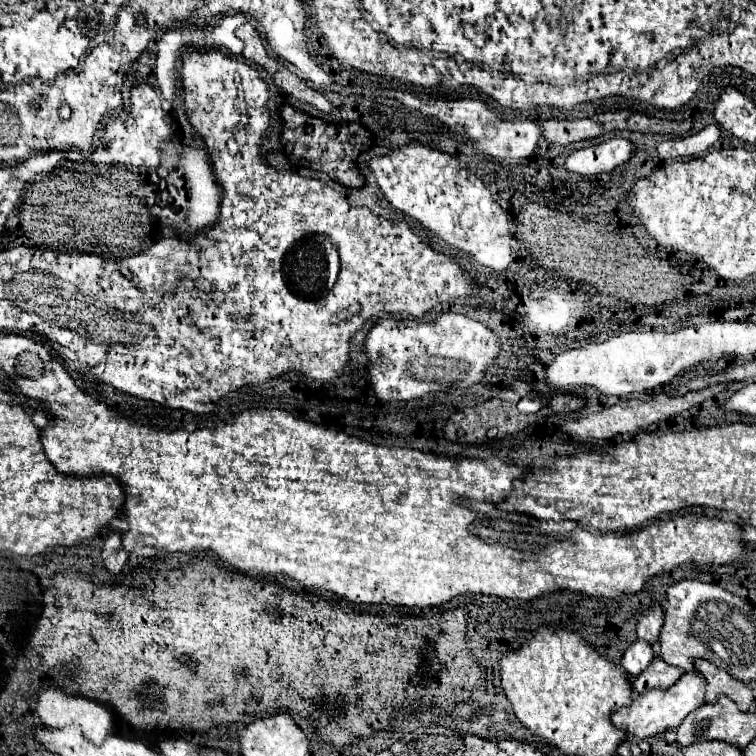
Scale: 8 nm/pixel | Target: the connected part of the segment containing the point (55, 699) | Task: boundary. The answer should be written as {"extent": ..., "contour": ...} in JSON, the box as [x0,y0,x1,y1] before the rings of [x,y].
{"extent":[35,684,113,744],"contour":[[[41,684],[37,688],[37,702],[35,702],[35,712],[39,714],[43,724],[51,724],[51,726],[69,726],[75,724],[81,728],[83,736],[87,740],[91,740],[93,744],[103,744],[103,740],[109,736],[111,728],[113,728],[113,714],[99,702],[93,702],[89,698],[83,696],[69,696],[59,688]]]}

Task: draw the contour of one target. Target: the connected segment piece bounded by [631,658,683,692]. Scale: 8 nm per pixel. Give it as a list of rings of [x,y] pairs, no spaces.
[[[655,658],[653,664],[643,672],[643,676],[635,676],[631,680],[631,688],[635,692],[645,692],[649,688],[667,688],[673,684],[673,680],[681,678],[681,668],[665,664],[661,658]]]

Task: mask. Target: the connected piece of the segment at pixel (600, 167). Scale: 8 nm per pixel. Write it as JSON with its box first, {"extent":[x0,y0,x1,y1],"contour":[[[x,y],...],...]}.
{"extent":[565,136,637,176],"contour":[[[617,136],[617,138],[611,138],[607,142],[587,146],[587,148],[573,152],[567,158],[565,168],[569,172],[577,172],[583,176],[613,172],[615,168],[623,166],[635,154],[635,150],[637,148],[631,140]]]}

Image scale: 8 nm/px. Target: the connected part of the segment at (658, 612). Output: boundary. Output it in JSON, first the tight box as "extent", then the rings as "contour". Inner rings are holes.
{"extent":[637,602,663,644],"contour":[[[653,602],[649,612],[641,616],[637,622],[637,638],[643,638],[649,644],[655,644],[661,632],[661,624],[663,624],[663,610],[659,604]]]}

